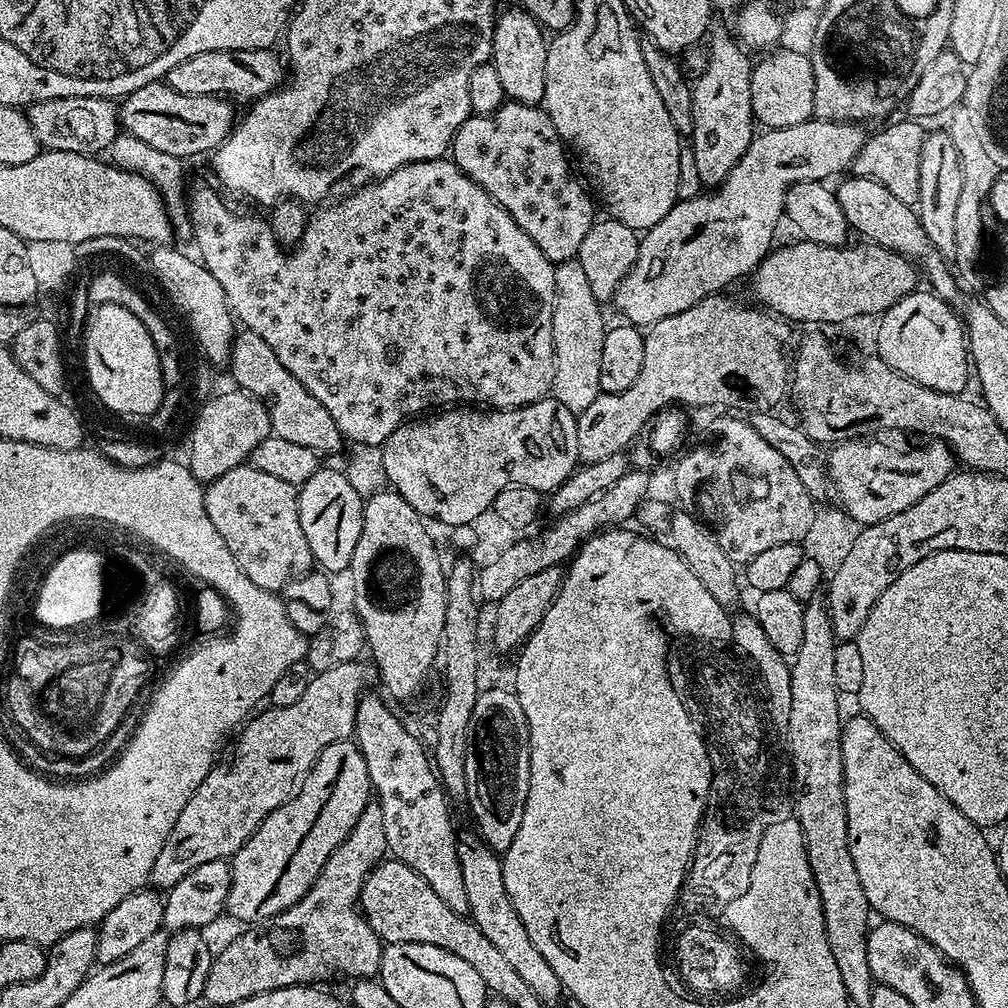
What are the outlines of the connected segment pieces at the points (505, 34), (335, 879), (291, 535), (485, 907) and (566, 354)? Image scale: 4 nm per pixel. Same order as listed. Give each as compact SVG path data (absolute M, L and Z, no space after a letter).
M501 11L497 15L490 62L494 70L498 70L502 90L508 100L540 106L543 105L546 90L546 54L549 41L546 39L545 29L540 27L539 22L529 12L515 11Z
M369 802L354 830L350 830L334 854L330 854L326 866L303 898L268 920L245 927L241 936L234 937L221 952L215 953L203 999L212 1004L231 1006L254 994L295 984L312 986L324 982L320 980L326 979L332 971L351 978L375 977L380 971L384 944L369 924L356 924L356 920L346 916L344 898L359 892L358 882L366 882L387 852L386 830L382 830L382 806L378 802Z
M245 462L234 470L226 470L226 474L204 488L204 505L206 514L210 514L210 522L214 522L214 530L222 534L226 546L230 546L230 554L234 554L234 562L238 562L238 566L244 571L246 578L254 582L254 586L279 593L289 581L304 576L313 567L310 546L306 546L306 534L302 534L302 522L298 518L297 485L282 482L282 478L273 478Z
M475 831L459 833L456 841L458 850L458 866L462 866L462 882L466 886L467 915L473 924L490 938L490 943L499 950L508 961L508 965L518 970L518 975L530 985L530 990L542 998L542 1002L555 1006L560 996L565 995L558 974L546 958L542 958L538 946L530 942L530 934L526 934L526 926L522 926L522 918L518 918L518 910L514 910L514 902L510 902L510 894L506 894L504 881L504 865L501 857L493 852Z
M573 258L564 260L556 265L554 274L554 326L552 327L552 341L554 350L552 357L556 360L556 369L554 370L554 382L552 383L552 392L562 406L566 406L574 413L580 413L594 402L594 398L601 395L600 383L598 382L598 365L602 362L602 342L606 331L604 316L600 313L602 308L601 301L594 298L594 293L590 291L590 281L586 278L586 273L582 271L579 259Z

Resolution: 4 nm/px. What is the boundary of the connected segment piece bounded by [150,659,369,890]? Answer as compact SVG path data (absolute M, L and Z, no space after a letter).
M354 659L346 662L344 665L334 666L333 669L326 670L325 672L315 673L310 682L310 686L306 686L306 691L302 693L302 698L298 698L298 702L294 702L290 706L282 706L281 708L265 707L265 712L257 711L255 715L239 729L238 735L235 737L235 740L237 739L236 745L232 748L232 760L221 759L219 762L213 764L212 769L206 774L206 778L202 778L202 786L198 786L198 790L194 790L190 802L186 802L186 806L182 806L182 810L178 812L178 822L174 822L174 830L170 830L170 834L166 838L166 846L162 846L162 850L159 852L158 858L154 861L154 866L152 867L150 880L157 889L167 890L173 888L182 878L186 878L186 874L190 874L190 870L202 866L202 862L228 860L232 857L234 853L250 839L254 834L254 830L258 830L258 826L275 808L282 806L295 792L300 790L300 783L304 781L305 774L316 765L316 759L322 754L322 750L326 750L326 746L330 746L334 742L349 739L349 737L355 733L358 702L361 696L365 695L367 688L364 687L368 684L369 665L367 663L365 663L366 665L360 663L361 661L359 659Z

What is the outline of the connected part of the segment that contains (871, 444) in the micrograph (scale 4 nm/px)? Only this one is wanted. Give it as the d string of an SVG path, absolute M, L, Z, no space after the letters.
M859 438L859 439L850 439L842 441L831 447L831 450L827 453L827 473L829 477L829 483L831 489L833 490L834 496L836 496L839 501L839 507L847 512L847 514L856 520L858 523L863 526L878 523L884 521L886 518L890 518L890 514L898 514L902 510L906 510L906 506L914 506L914 502L918 502L929 492L934 490L934 486L938 486L946 477L951 476L954 469L957 467L958 461L951 448L942 440L935 438L929 439L927 442L924 442L924 445L921 448L895 448L892 444L886 444L884 442L876 442L874 438Z

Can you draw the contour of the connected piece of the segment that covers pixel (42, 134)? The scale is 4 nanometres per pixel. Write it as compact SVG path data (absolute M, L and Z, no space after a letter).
M63 96L29 104L26 115L41 149L49 152L100 154L108 150L121 131L120 110L115 99L107 96Z

